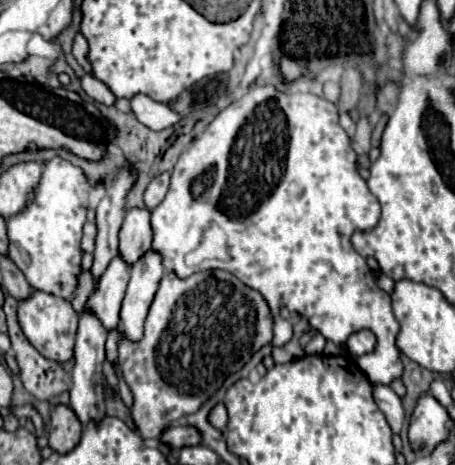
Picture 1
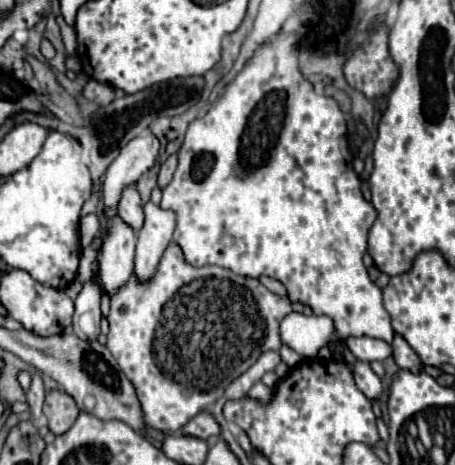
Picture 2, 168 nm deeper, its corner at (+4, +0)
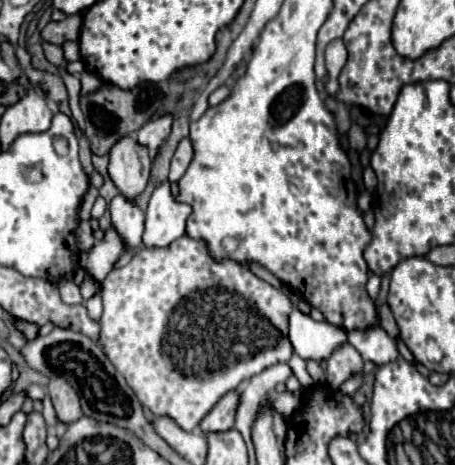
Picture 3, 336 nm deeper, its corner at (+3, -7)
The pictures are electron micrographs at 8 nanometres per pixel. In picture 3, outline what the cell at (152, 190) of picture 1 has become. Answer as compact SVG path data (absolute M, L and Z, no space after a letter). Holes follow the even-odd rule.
M183 138L183 140L179 142L179 146L177 146L177 152L175 152L173 160L171 160L169 180L171 180L171 182L177 182L177 180L185 174L185 170L187 170L187 166L189 166L191 160L193 160L191 140L189 140L189 138Z

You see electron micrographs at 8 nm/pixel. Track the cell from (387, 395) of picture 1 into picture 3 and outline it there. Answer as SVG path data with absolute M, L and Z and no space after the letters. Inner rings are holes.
M339 344L327 360L327 382L331 388L339 388L349 376L363 370L361 354L349 344Z

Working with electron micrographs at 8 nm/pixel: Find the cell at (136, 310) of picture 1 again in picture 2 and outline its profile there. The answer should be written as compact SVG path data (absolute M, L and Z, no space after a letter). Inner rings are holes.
M154 203L144 205L144 227L138 233L136 257L134 257L134 275L138 281L152 281L156 267L172 241L174 233L174 213L164 211Z

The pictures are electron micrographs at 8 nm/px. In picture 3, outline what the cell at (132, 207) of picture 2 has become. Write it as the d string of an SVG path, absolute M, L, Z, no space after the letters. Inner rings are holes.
M135 134L123 136L109 152L109 176L121 192L129 198L137 198L149 178L151 158L147 146L137 142Z

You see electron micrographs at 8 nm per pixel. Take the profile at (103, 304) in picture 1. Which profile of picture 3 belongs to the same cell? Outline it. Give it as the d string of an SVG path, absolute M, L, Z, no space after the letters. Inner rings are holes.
M117 194L111 204L111 222L117 228L117 232L121 232L121 236L125 236L125 240L129 240L129 250L141 244L141 236L145 230L145 214L139 208L137 200L129 200L125 194Z

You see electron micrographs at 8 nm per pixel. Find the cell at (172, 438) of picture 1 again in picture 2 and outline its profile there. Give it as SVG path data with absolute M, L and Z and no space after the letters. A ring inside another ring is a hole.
M198 413L192 421L188 421L188 425L184 425L182 433L206 441L208 437L218 437L220 427L218 427L218 423L214 421L214 417L210 413Z

